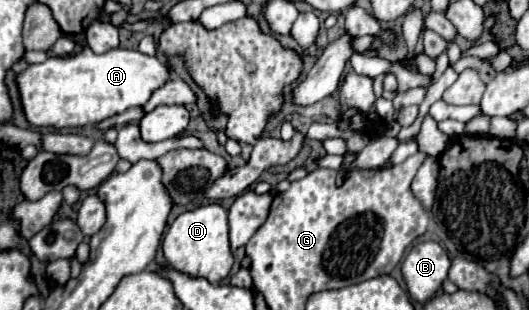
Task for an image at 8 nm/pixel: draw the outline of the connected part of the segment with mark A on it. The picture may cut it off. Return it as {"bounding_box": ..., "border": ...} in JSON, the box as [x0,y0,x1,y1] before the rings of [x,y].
{"bounding_box":[17,46,173,128],"border":[[[83,46],[75,56],[49,56],[43,64],[27,66],[25,72],[17,74],[17,84],[25,116],[33,126],[83,128],[123,114],[127,108],[145,106],[151,94],[171,78],[173,66],[163,58],[125,48],[95,54]]]}

